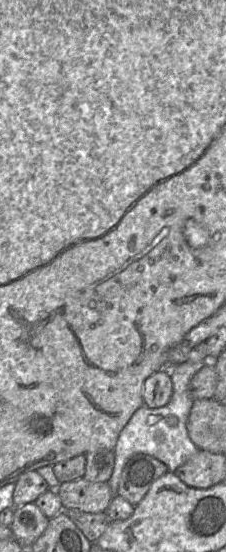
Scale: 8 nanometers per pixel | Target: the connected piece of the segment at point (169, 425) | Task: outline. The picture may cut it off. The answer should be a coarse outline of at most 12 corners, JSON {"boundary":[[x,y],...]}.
{"boundary":[[205,361],[169,365],[170,401],[138,408],[113,450],[123,468],[150,455],[174,472],[198,452],[187,431],[190,382]]}

